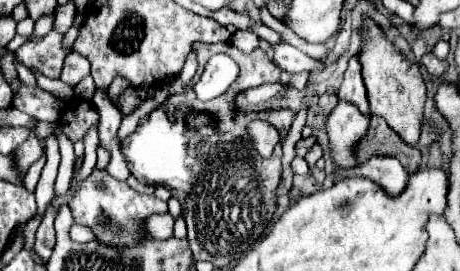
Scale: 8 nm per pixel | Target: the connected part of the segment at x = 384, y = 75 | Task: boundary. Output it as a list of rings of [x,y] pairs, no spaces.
[[[364,22],[364,46],[360,52],[360,64],[362,64],[362,76],[364,84],[368,88],[368,100],[370,100],[370,114],[382,116],[388,126],[406,142],[416,146],[418,136],[422,130],[422,110],[426,102],[426,86],[420,74],[420,68],[410,64],[398,48],[382,34],[382,30],[372,22]]]

